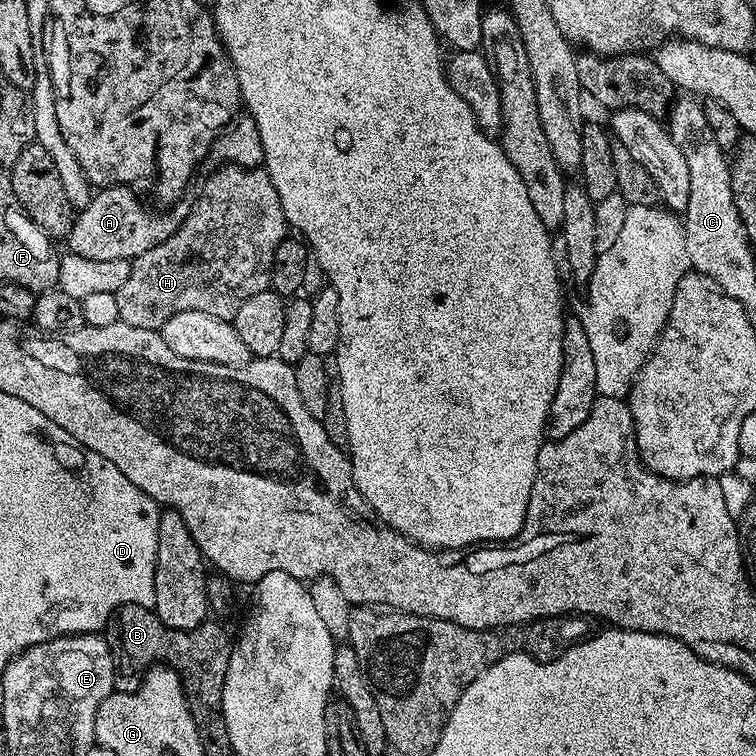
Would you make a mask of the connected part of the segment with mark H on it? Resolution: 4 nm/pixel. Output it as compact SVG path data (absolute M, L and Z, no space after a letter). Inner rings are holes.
M233 169L221 172L208 184L192 219L175 229L161 244L131 261L132 269L126 282L115 292L119 323L138 326L142 330L159 330L171 316L188 310L202 310L202 314L232 320L238 314L238 306L242 306L246 298L269 291L274 250L278 250L289 232L278 190L272 192L264 176L259 173L238 173Z

